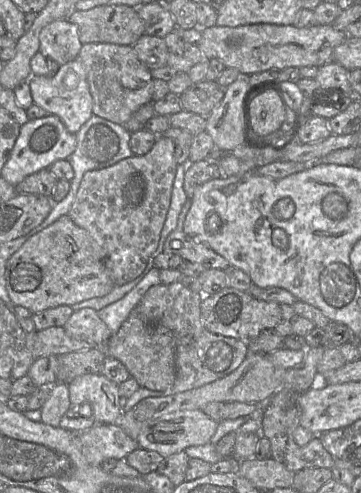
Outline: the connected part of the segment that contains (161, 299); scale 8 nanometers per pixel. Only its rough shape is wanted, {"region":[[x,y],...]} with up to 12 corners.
{"region":[[150,287],[135,311],[175,338],[176,378],[164,396],[227,376],[247,342],[203,325],[204,294]]}

